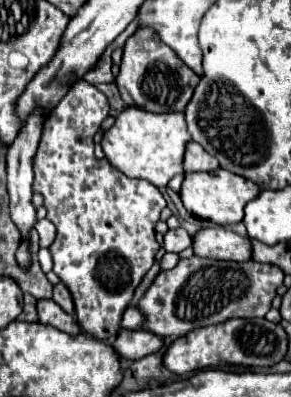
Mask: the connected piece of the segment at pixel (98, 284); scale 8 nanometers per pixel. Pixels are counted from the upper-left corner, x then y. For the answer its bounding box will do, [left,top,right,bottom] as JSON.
[34,79,166,341]

